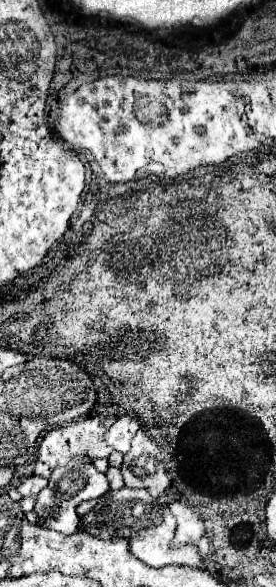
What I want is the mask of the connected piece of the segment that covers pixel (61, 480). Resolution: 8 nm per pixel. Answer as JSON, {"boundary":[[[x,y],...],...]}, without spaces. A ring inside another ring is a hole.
{"boundary":[[[72,461],[68,465],[56,467],[54,473],[48,479],[48,487],[42,489],[36,497],[34,511],[38,515],[38,525],[46,529],[56,529],[64,535],[72,535],[78,529],[76,521],[76,507],[82,501],[98,499],[108,491],[108,479],[104,473],[100,473],[90,461]]]}

